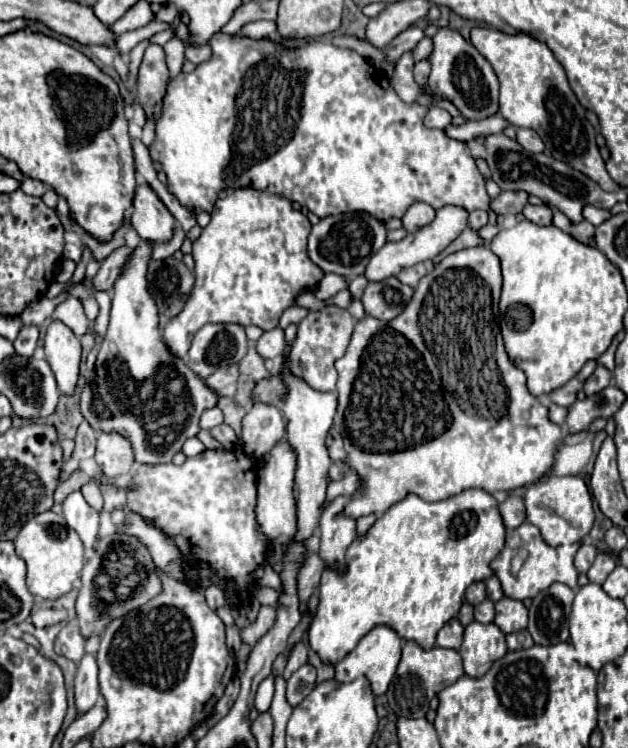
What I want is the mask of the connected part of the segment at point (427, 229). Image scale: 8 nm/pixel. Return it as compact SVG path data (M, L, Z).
M444 205L440 209L436 209L436 217L432 223L424 225L424 229L418 229L416 233L410 233L406 235L402 241L396 241L396 243L386 243L368 263L366 267L366 277L368 281L382 281L390 275L396 275L400 273L400 269L404 267L412 267L416 263L422 263L422 261L428 261L428 259L434 259L438 253L442 253L468 225L468 211L464 207L458 207L458 205Z

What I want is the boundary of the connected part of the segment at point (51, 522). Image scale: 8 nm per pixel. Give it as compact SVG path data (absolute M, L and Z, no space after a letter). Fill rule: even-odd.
M54 511L40 513L32 517L14 539L16 555L26 563L26 585L32 595L40 595L44 599L58 599L66 595L74 581L80 577L84 567L84 547L74 529L68 529L62 515Z

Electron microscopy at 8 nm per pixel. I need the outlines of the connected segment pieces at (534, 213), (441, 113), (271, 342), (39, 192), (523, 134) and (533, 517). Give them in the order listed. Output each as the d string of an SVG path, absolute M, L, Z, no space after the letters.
M526 205L524 209L522 209L522 215L528 219L528 221L532 221L532 223L536 223L536 225L550 225L552 223L552 209L550 207L546 207L546 205Z
M430 107L430 111L428 111L428 115L426 115L426 119L424 119L424 123L428 125L428 127L436 127L436 129L446 129L450 123L452 123L452 117L450 117L450 113L446 111L446 109L440 109L440 107Z
M276 327L272 331L264 331L262 337L256 341L256 349L264 359L280 359L286 349L286 339L284 339L284 329Z
M26 177L22 183L20 183L20 189L26 193L26 195L34 195L34 197L42 197L46 191L48 191L48 185L44 185L42 181L38 179L32 179L32 177Z
M518 129L518 131L516 131L516 141L518 141L524 149L528 149L530 153L542 153L542 151L544 151L542 139L540 139L538 133L532 131L532 129Z
M550 475L550 477L530 485L524 493L524 503L526 503L528 521L532 525L540 527L544 541L552 547L582 541L594 525L592 495L588 491L586 481L578 475L566 475L566 477Z

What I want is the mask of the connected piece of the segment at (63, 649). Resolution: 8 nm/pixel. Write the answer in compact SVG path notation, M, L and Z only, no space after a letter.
M74 619L66 627L62 627L62 631L58 633L54 649L58 655L64 655L64 657L78 663L84 655L84 643L86 643L86 639L80 633L80 627L76 625L76 619Z

